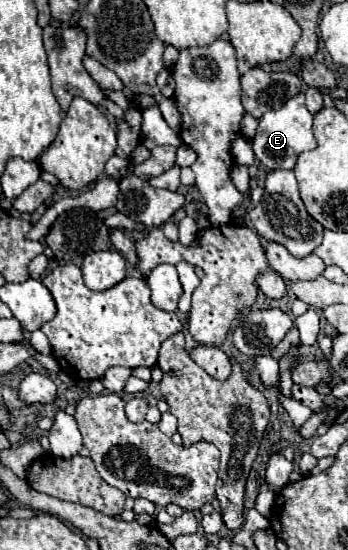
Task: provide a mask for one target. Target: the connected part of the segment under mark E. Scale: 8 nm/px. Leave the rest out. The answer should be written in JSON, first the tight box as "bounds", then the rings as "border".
{"bounds":[253,94,317,170],"border":[[[305,94],[287,100],[281,108],[269,110],[259,120],[259,128],[253,142],[253,150],[257,160],[267,166],[269,170],[293,170],[297,156],[303,150],[313,150],[317,146],[317,140],[313,136],[313,114],[305,106]]]}

